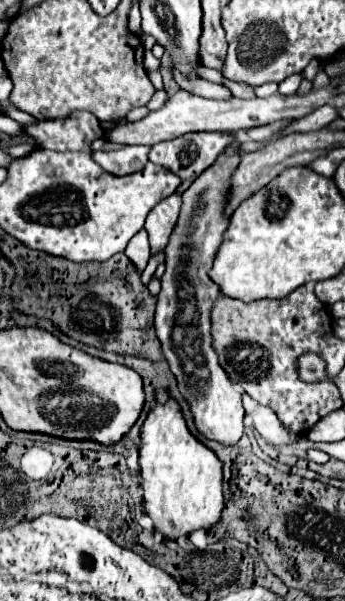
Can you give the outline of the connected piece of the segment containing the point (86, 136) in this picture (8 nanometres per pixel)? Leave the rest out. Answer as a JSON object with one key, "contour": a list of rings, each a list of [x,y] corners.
{"contour":[[[87,111],[69,115],[69,119],[43,119],[25,125],[25,133],[35,137],[43,149],[51,151],[85,151],[91,153],[91,143],[101,139],[101,123]]]}

